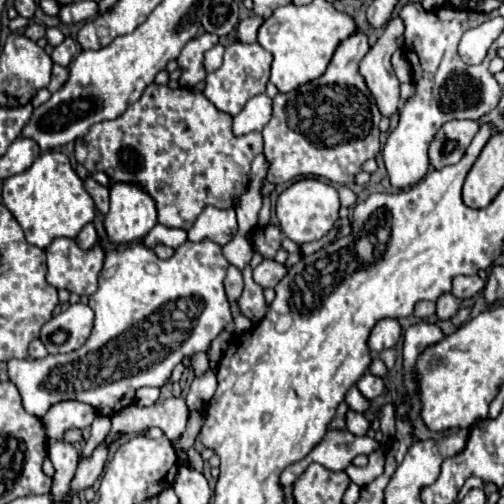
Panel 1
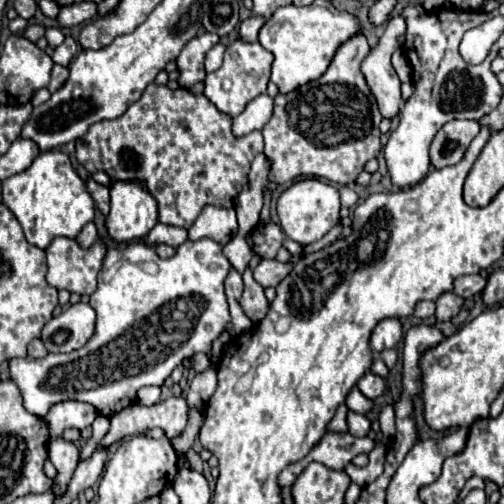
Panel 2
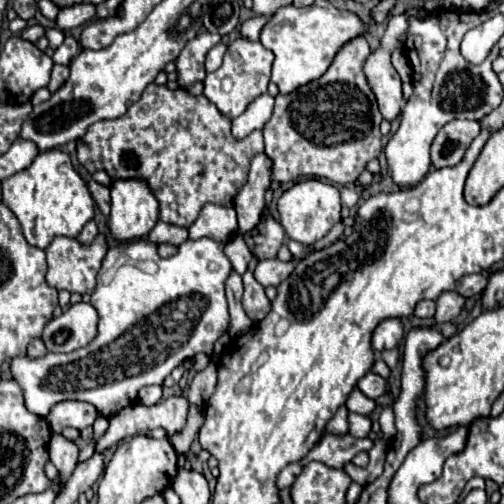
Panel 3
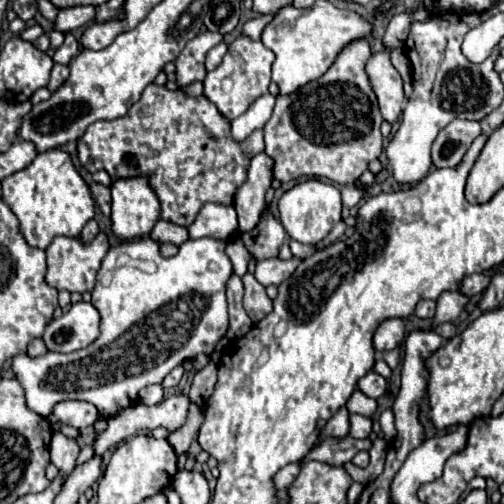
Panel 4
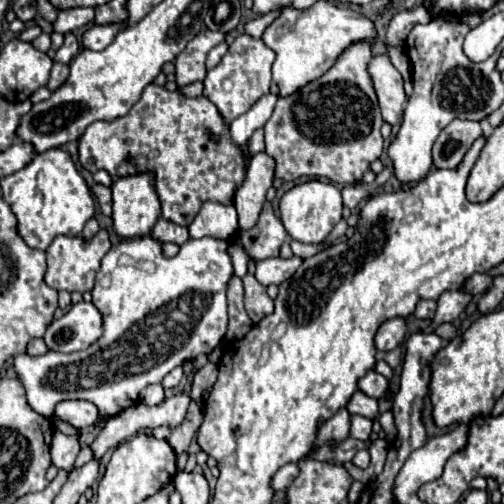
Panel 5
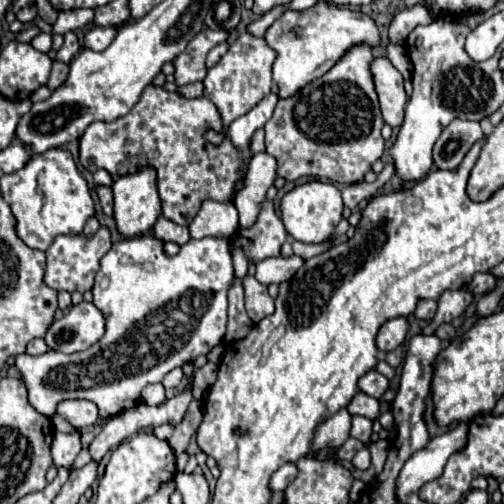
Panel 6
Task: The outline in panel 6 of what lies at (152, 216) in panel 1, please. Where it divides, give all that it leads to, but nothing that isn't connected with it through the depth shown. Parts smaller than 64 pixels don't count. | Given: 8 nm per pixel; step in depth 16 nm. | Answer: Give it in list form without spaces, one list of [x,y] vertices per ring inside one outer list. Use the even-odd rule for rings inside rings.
[[[144,166],[140,170],[136,170],[134,174],[124,174],[120,176],[114,184],[114,220],[118,226],[118,232],[124,236],[140,236],[146,234],[158,214],[160,214],[160,196],[158,196],[158,178],[156,178],[156,170],[152,166]]]

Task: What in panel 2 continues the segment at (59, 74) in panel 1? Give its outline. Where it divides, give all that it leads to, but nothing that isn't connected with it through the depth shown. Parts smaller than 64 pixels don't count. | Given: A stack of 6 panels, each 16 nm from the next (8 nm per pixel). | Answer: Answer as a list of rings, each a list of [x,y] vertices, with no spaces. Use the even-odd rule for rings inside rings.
[[[54,64],[54,68],[52,68],[52,80],[48,84],[48,90],[56,92],[66,82],[66,78],[68,78],[68,68],[60,66],[60,64]]]

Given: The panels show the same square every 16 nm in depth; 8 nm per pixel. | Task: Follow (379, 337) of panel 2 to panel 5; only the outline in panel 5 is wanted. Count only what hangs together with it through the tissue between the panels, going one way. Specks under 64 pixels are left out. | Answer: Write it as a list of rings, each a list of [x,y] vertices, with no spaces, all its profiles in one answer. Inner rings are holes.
[[[392,318],[392,320],[386,320],[380,328],[378,328],[378,334],[376,334],[376,348],[382,350],[382,352],[388,352],[388,350],[394,350],[396,346],[400,346],[406,338],[406,320],[404,318]]]

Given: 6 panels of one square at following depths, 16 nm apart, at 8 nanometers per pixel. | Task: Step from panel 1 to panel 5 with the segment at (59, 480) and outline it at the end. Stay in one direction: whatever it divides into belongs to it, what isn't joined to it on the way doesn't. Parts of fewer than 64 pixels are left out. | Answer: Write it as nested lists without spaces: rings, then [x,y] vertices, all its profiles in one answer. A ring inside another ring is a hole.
[[[54,432],[52,444],[50,444],[50,452],[52,452],[52,464],[56,468],[64,468],[64,470],[72,470],[74,460],[80,452],[80,436],[78,434],[62,434],[62,432]]]

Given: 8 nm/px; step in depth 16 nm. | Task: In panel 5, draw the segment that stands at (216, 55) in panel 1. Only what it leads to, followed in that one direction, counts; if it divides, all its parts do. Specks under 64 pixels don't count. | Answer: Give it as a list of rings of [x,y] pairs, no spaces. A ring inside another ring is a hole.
[[[222,42],[222,44],[214,46],[214,48],[208,52],[208,58],[206,58],[206,68],[214,68],[214,66],[220,62],[220,58],[226,54],[226,50],[228,50],[228,44],[226,44],[226,42]]]

